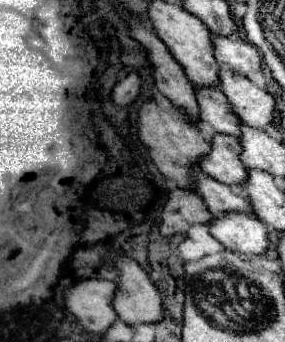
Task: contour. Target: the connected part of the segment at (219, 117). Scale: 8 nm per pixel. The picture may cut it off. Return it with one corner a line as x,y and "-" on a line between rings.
196,87
196,101
200,107
200,121
208,123
214,131
240,137
240,119
228,107
228,99
218,87

